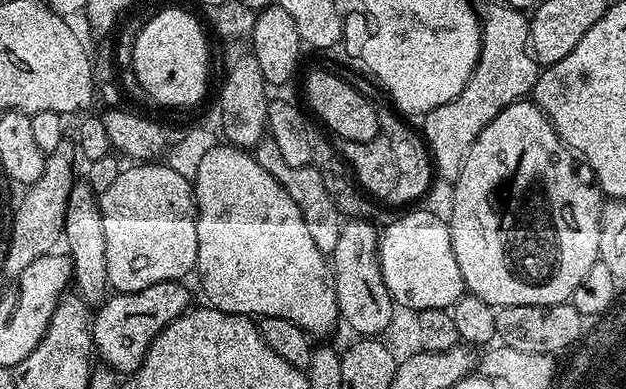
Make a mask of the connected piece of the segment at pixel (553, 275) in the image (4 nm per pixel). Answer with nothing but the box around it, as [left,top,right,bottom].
[450,99,604,309]

